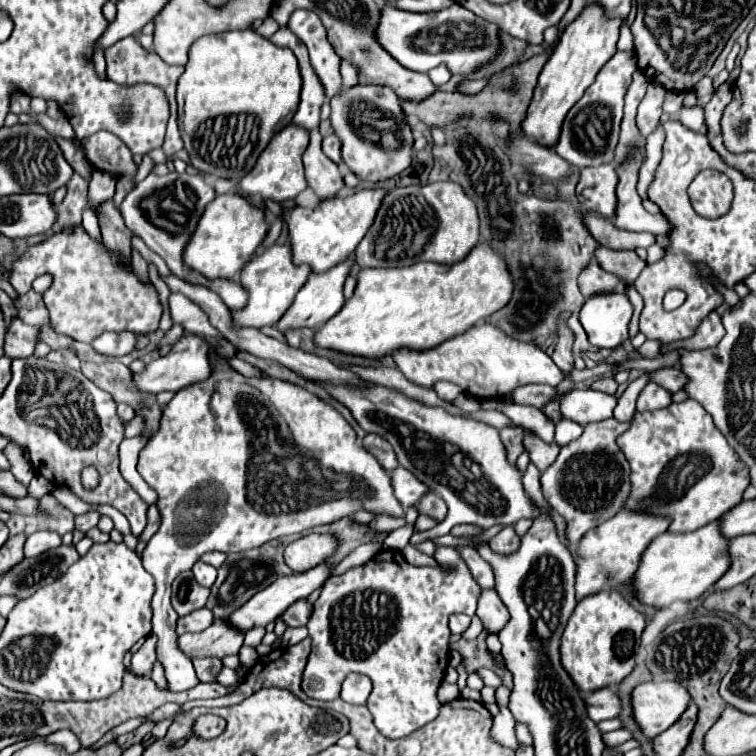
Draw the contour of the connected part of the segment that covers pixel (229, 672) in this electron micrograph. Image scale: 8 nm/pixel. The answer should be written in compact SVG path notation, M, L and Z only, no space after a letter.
M224 667L224 669L220 671L220 675L218 675L216 681L222 683L224 687L232 687L232 685L236 685L236 683L240 681L240 677L238 677L238 671L236 671L236 669L228 669L228 667Z

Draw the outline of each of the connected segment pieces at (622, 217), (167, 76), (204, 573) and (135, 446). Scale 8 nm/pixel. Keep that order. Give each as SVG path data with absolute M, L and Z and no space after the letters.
M634 153L634 161L626 165L626 169L618 169L618 207L614 215L614 227L624 231L650 231L654 235L668 235L670 223L662 221L662 215L650 215L642 207L642 199L636 193L638 167L642 163L642 155Z
M134 35L124 37L118 43L114 43L110 49L106 49L104 57L106 57L106 73L108 73L110 81L114 81L114 83L152 81L152 83L158 83L166 91L168 101L170 101L170 121L168 121L168 131L166 131L166 139L164 139L162 149L168 155L180 151L182 149L182 139L180 139L180 131L178 131L178 123L176 123L176 83L178 83L178 77L182 75L184 67L182 65L168 65L154 51L142 49L142 45L136 41Z
M196 561L196 563L194 563L192 573L194 573L196 581L198 581L202 587L212 587L214 581L216 581L216 569L214 569L212 565L202 563L202 561Z
M132 437L132 439L124 439L120 443L120 473L122 477L132 485L132 489L150 505L156 501L156 493L146 485L146 481L140 477L140 473L136 471L136 461L138 461L138 453L140 449L146 445L148 439L142 437Z

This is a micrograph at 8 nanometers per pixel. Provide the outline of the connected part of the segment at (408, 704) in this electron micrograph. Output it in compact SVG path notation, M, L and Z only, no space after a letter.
M438 547L434 559L438 561L438 567L414 567L410 563L406 563L406 559L402 557L400 551L380 551L374 559L370 559L366 565L360 565L360 567L352 567L348 569L344 575L336 575L336 577L330 577L320 593L320 597L316 599L314 603L314 613L308 621L308 635L312 637L312 651L310 651L310 657L308 657L308 663L306 663L306 669L304 669L304 675L302 675L302 691L312 697L312 699L318 699L318 701L334 701L338 699L340 695L340 683L344 681L344 675L348 673L362 673L362 675L368 675L372 679L372 691L367 700L368 708L372 713L374 719L374 725L378 727L378 731L382 735L386 735L388 739L400 739L400 737L406 737L410 735L412 731L420 729L422 725L430 723L432 719L438 717L438 711L442 707L442 703L438 701L438 689L442 685L442 679L444 679L444 671L446 671L446 665L448 665L448 637L450 637L450 629L448 629L448 617L454 615L454 613L466 613L470 617L474 617L476 613L476 601L478 601L478 595L482 591L482 587L474 581L474 577L470 575L466 563L458 557L458 551L452 549L452 547Z

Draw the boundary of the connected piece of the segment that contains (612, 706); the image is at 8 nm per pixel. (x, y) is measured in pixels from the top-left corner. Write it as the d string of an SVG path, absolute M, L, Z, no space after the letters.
M598 689L588 695L584 695L586 711L592 721L604 721L604 719L614 719L620 713L620 699L614 689Z

